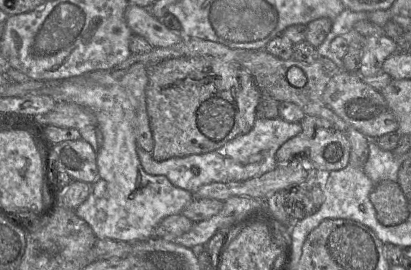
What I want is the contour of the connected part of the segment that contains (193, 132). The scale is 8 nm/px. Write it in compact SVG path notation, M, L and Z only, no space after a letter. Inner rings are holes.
M218 56L182 57L164 60L148 67L148 84L146 87L146 106L149 116L150 128L153 135L154 147L152 157L156 161L167 160L172 157L184 157L194 154L205 154L215 151L237 136L248 133L256 120L256 107L261 92L251 74L238 62L225 60Z

